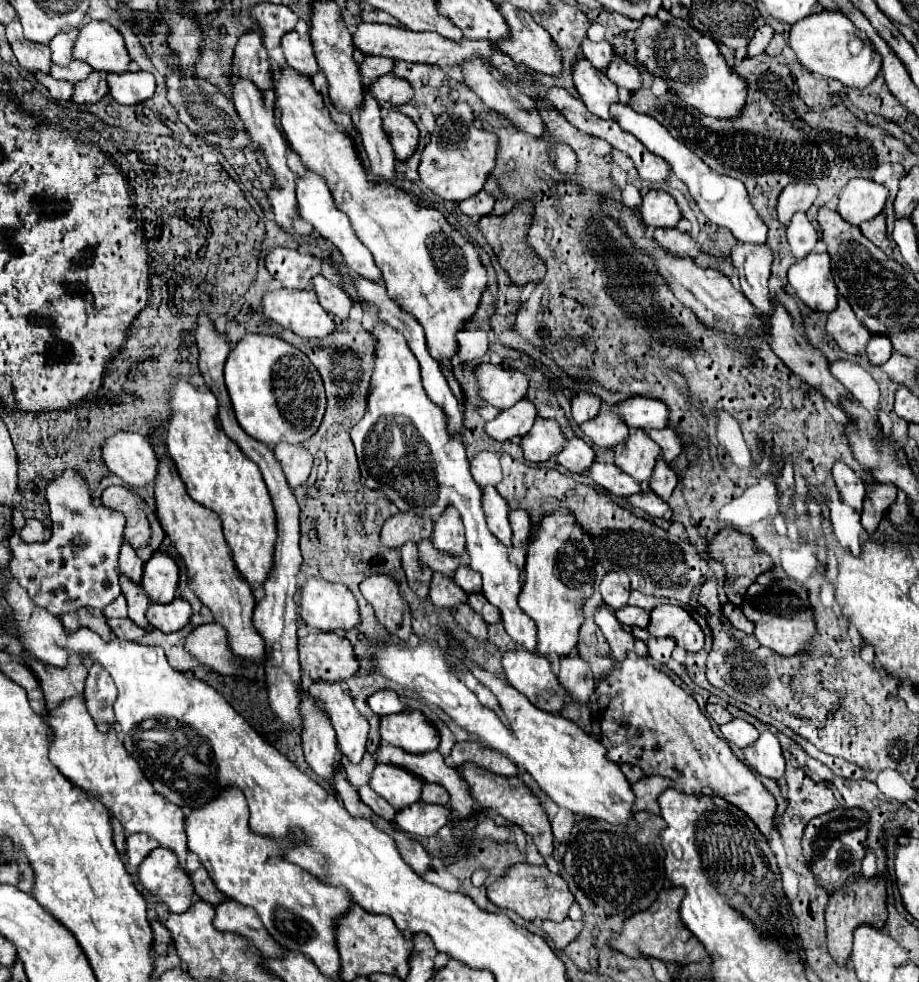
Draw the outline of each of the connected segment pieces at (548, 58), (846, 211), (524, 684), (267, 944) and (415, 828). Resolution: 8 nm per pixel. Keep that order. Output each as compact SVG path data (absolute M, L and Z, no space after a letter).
M503 3L499 11L511 29L511 39L505 43L497 43L497 49L501 49L515 63L521 63L531 71L537 71L543 75L559 75L563 71L563 57L561 57L557 43L551 39L551 35L539 23L535 23L535 19L529 13L515 9L511 3Z
M851 179L839 193L837 213L851 225L877 217L887 201L887 189L869 179Z
M525 649L503 653L503 671L507 681L541 711L557 713L563 707L565 689L559 685L551 663Z
M223 901L215 907L213 925L217 931L231 931L245 939L249 939L265 957L279 957L283 955L283 947L271 939L271 935L261 925L257 913L251 907L245 907L237 901Z
M417 801L395 815L395 825L411 837L431 837L449 823L449 807Z

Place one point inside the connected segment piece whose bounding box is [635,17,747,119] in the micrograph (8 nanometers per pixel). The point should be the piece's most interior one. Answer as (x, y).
(691, 63)

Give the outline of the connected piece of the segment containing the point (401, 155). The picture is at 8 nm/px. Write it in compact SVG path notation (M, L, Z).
M389 111L383 117L383 129L391 141L397 161L407 161L415 153L419 143L419 131L415 123L399 111Z

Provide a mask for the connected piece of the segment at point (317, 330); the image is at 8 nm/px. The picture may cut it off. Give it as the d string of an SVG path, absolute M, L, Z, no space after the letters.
M279 289L265 293L263 315L307 339L323 339L335 329L333 317L317 303L313 291Z

